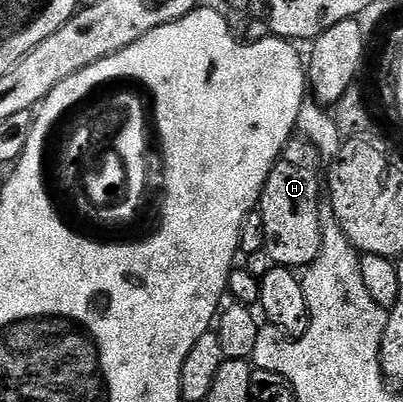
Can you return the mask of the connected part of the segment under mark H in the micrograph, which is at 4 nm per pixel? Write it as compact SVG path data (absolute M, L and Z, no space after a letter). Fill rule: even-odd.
M306 138L287 141L283 153L277 158L263 192L259 196L257 210L265 230L263 251L272 265L292 270L306 269L321 250L323 227L319 221L319 188L321 192L321 157ZM299 139L299 140L298 140Z

